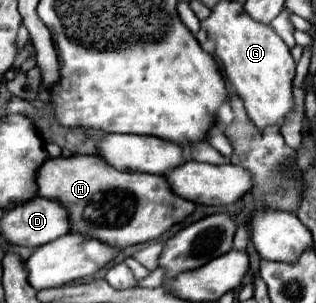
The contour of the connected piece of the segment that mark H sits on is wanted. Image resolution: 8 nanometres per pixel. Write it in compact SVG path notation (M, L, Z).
M72 155L48 159L38 169L38 195L60 199L70 209L72 233L88 235L120 249L158 239L172 225L182 223L196 203L178 197L164 175L128 173L108 167L98 155Z

